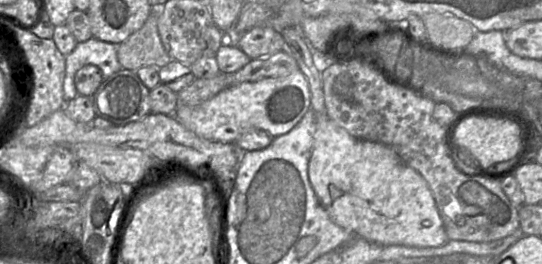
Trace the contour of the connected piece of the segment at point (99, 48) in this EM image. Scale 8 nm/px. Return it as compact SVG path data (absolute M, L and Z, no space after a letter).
M92 37L78 43L75 49L65 56L66 73L63 82L65 104L78 96L74 77L83 66L98 66L102 71L103 80L123 69L117 57L118 46Z

